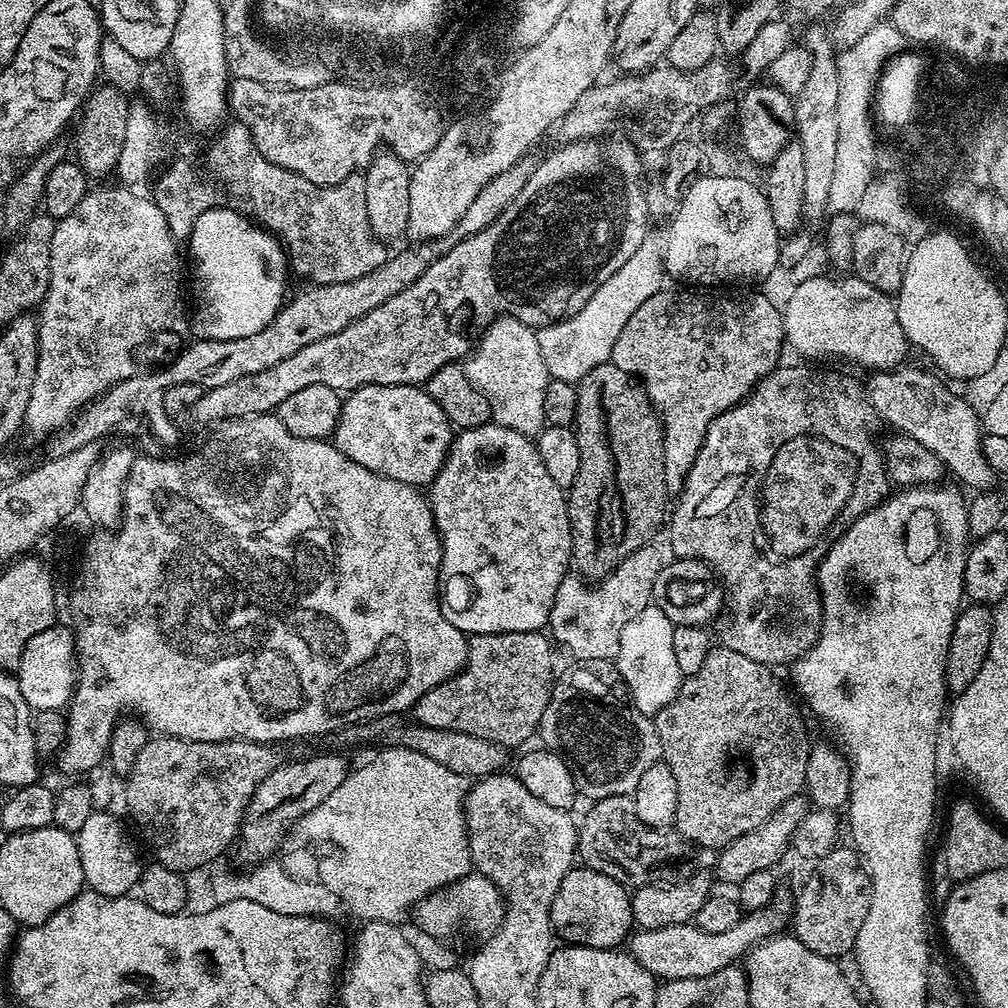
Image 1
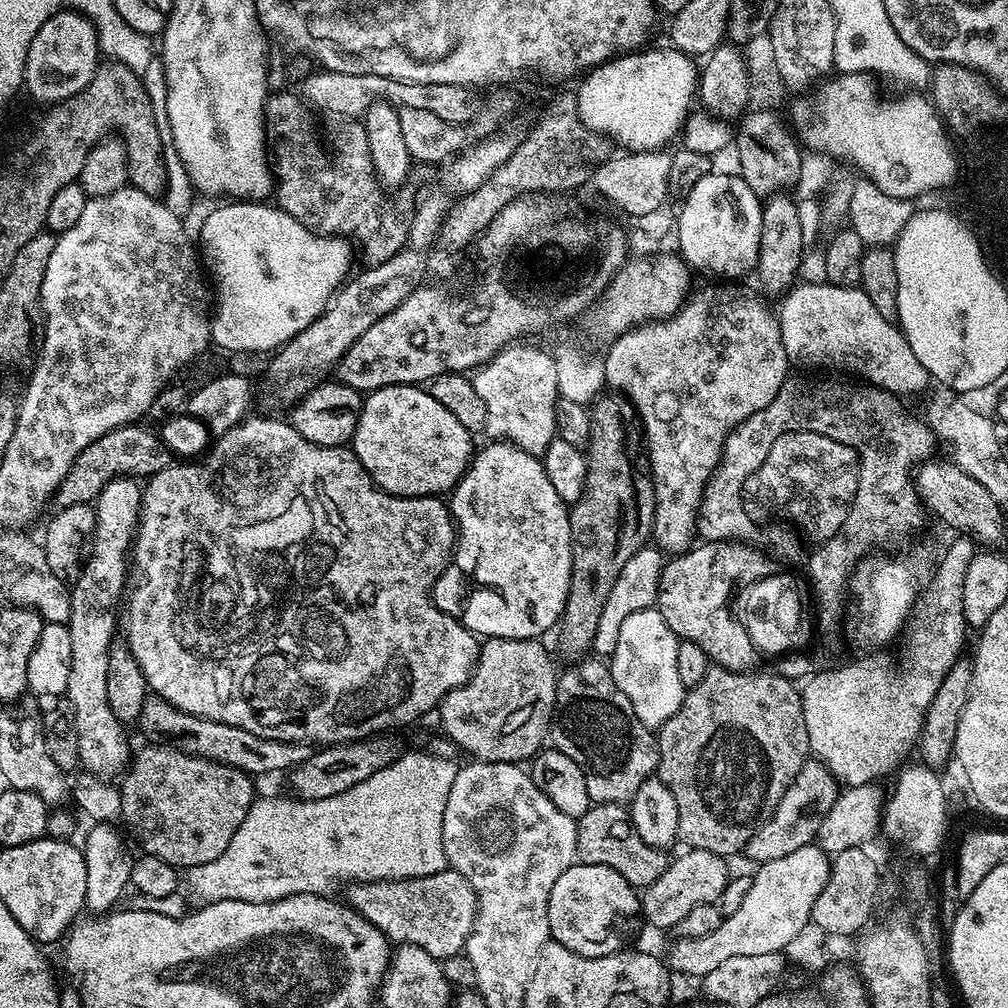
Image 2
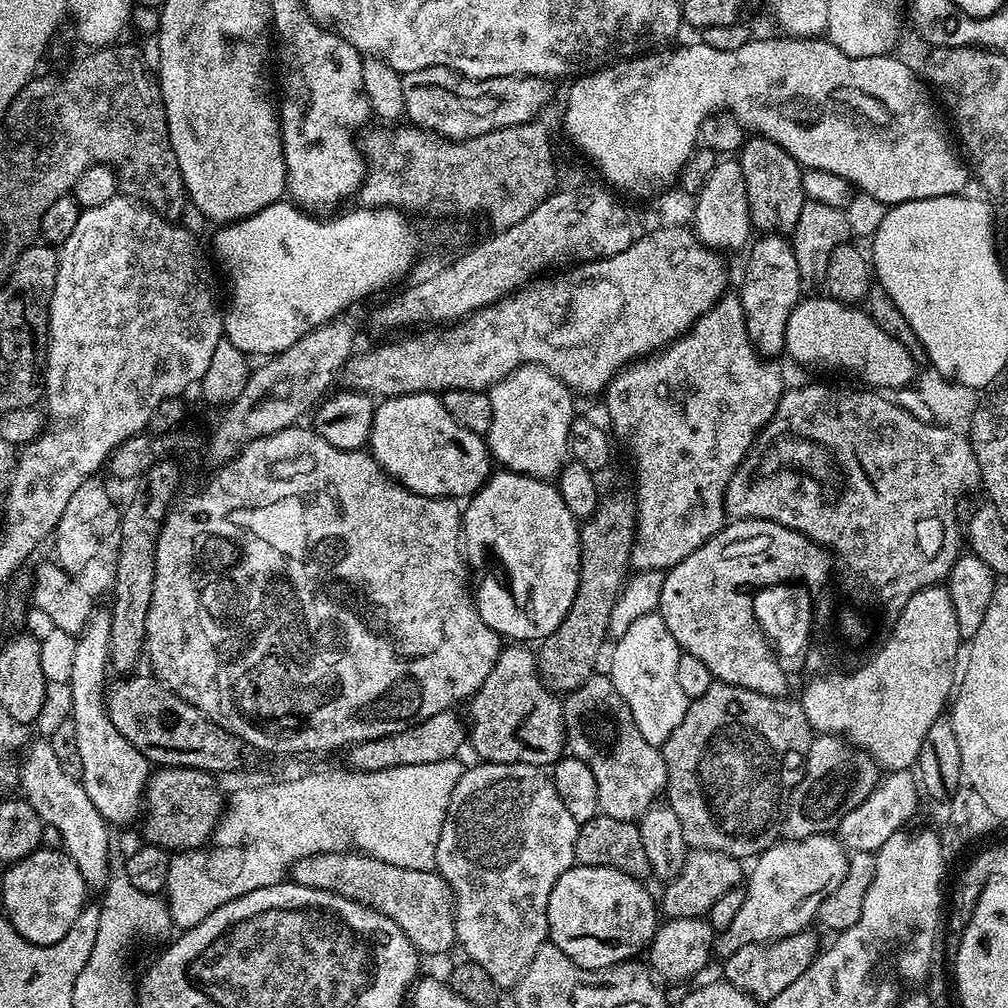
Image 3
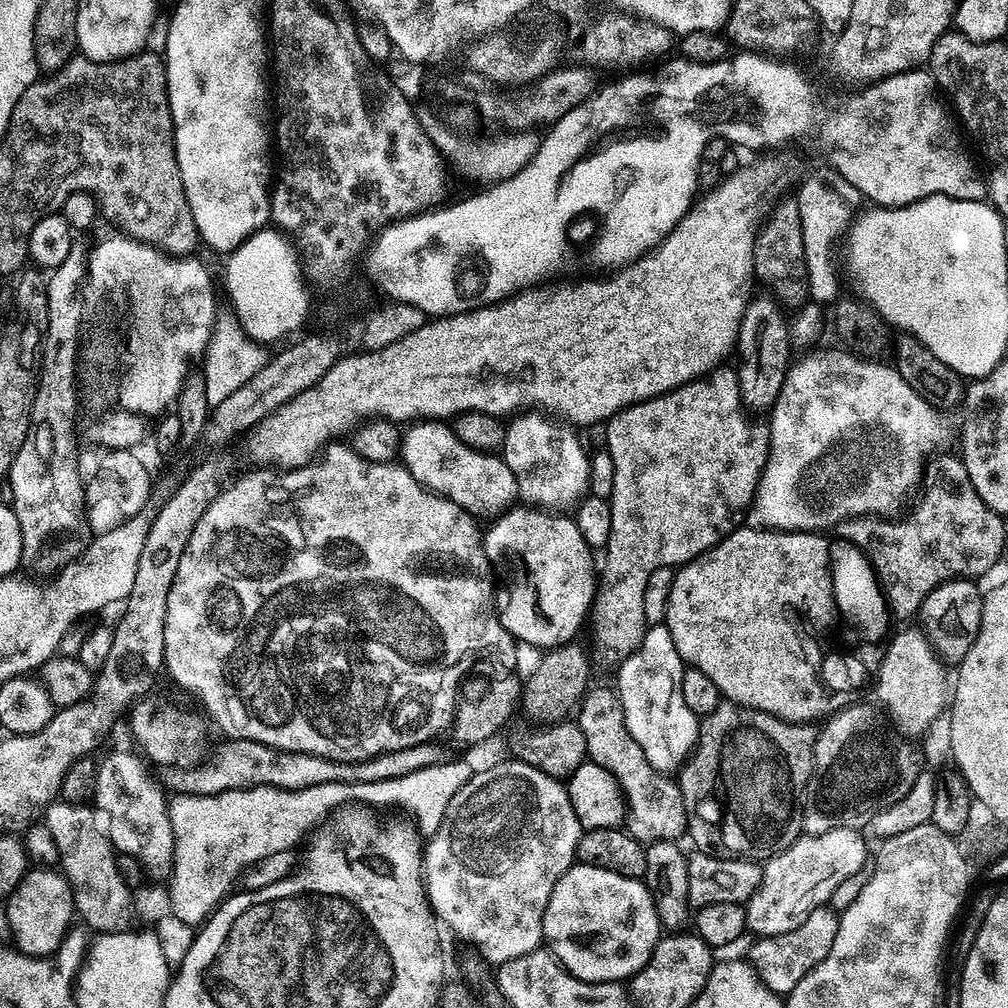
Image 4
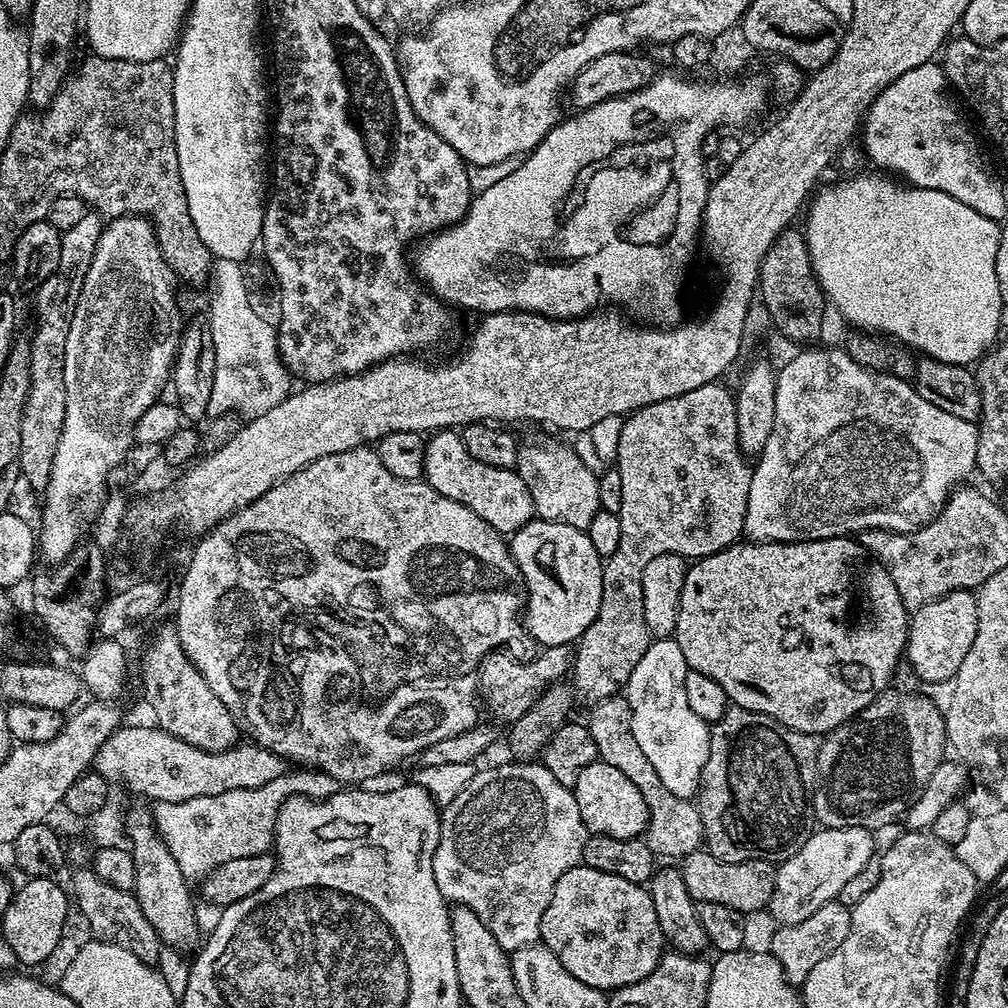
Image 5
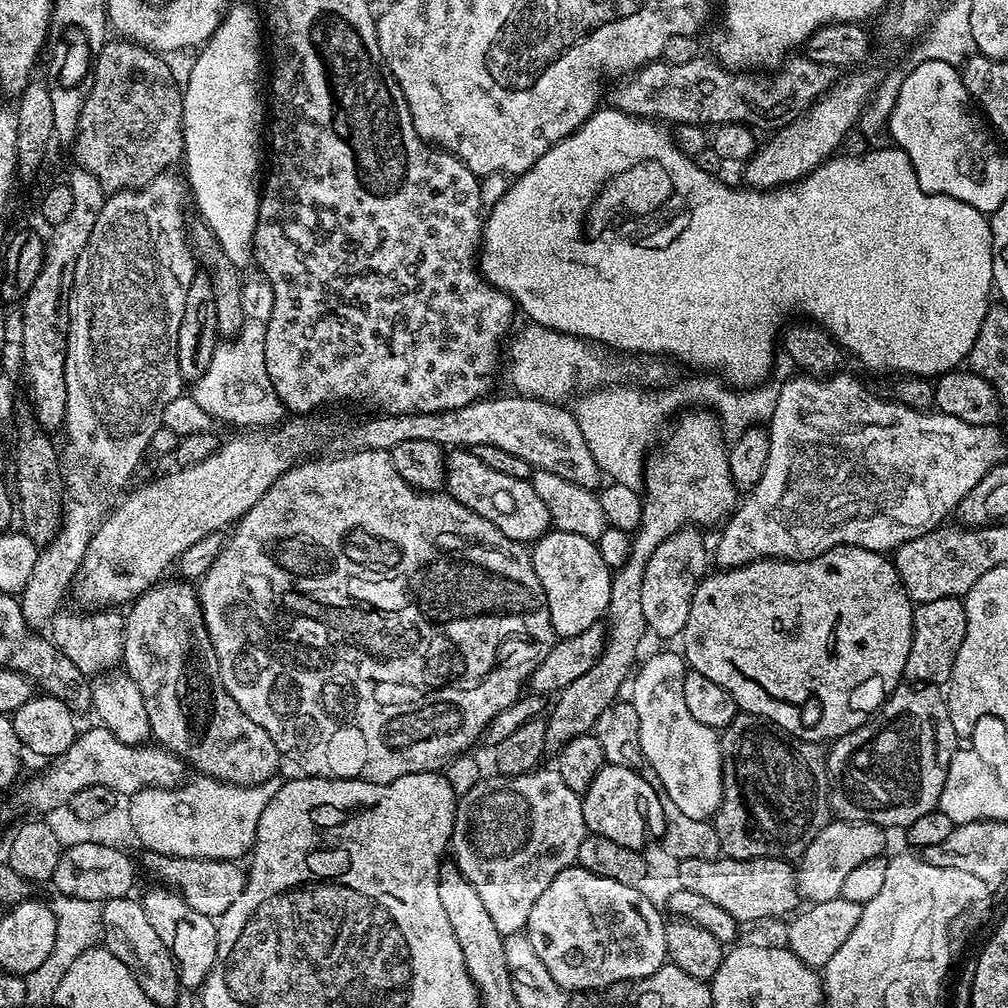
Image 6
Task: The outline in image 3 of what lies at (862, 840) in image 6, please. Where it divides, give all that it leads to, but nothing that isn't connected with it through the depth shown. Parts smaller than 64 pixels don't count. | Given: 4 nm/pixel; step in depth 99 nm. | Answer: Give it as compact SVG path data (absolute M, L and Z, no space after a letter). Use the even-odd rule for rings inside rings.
M832 834L801 840L781 839L755 857L752 873L747 873L742 910L734 922L716 937L714 952L723 958L747 944L768 944L795 932L805 931L816 920L818 906L846 878L849 853Z

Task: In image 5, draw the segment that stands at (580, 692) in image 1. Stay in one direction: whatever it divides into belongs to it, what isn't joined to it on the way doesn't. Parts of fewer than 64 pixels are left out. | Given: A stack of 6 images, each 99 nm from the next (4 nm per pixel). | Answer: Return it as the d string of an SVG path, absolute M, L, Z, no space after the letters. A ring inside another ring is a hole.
M617 694L605 700L595 701L591 708L592 713L589 714L588 720L586 719L586 727L590 730L590 738L594 738L597 757L610 762L610 766L622 770L622 774L626 774L626 778L630 778L630 782L634 782L634 786L642 792L642 798L646 800L648 826L644 829L642 839L650 846L653 856L683 858L691 852L701 851L704 843L704 831L699 807L692 800L683 800L670 794L670 790L666 790L666 786L662 786L658 773L654 771L654 766L650 766L650 758L646 758L646 754L642 754L642 750L634 738L632 711L628 705L627 695Z

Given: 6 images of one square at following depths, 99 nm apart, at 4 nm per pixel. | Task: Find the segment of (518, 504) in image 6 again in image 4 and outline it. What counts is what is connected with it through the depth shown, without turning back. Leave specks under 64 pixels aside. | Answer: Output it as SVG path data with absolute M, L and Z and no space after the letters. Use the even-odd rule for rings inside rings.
M436 418L421 419L403 429L402 463L423 488L445 496L477 518L505 511L518 496L514 474L499 455L471 448L456 437L451 426Z

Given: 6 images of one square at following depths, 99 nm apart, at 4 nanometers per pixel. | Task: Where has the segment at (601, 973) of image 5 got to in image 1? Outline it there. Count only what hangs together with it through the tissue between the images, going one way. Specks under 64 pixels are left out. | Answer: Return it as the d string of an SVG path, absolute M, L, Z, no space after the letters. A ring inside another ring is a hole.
M574 866L562 878L558 894L554 894L550 918L553 933L559 939L561 936L565 945L584 944L587 948L619 949L623 945L620 943L629 939L634 928L632 897L629 889L614 882L614 878L606 878L606 874L598 874L598 870L593 868Z

